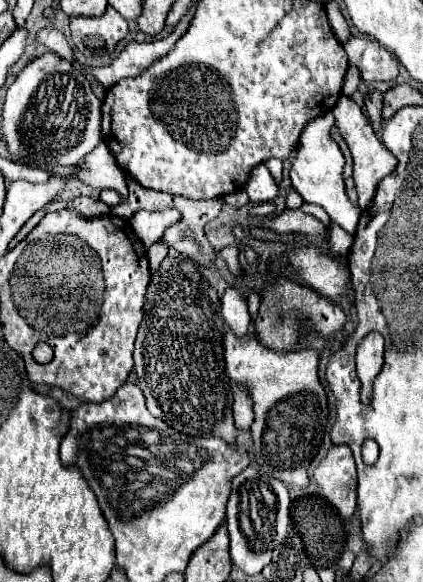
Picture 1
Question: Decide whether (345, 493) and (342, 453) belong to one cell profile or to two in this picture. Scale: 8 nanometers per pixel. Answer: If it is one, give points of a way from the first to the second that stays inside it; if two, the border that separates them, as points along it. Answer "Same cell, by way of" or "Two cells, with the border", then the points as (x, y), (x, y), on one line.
Same cell, by way of (334, 457)

